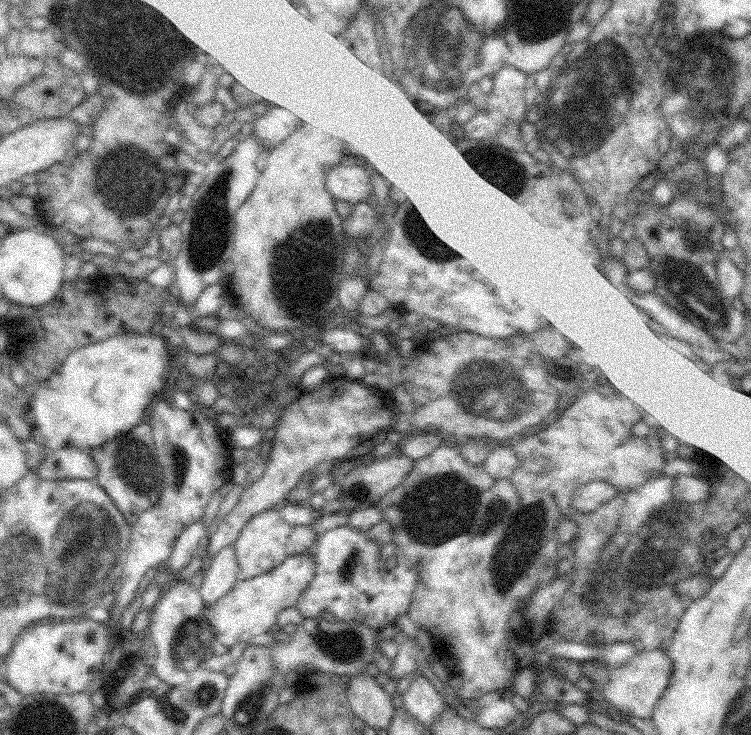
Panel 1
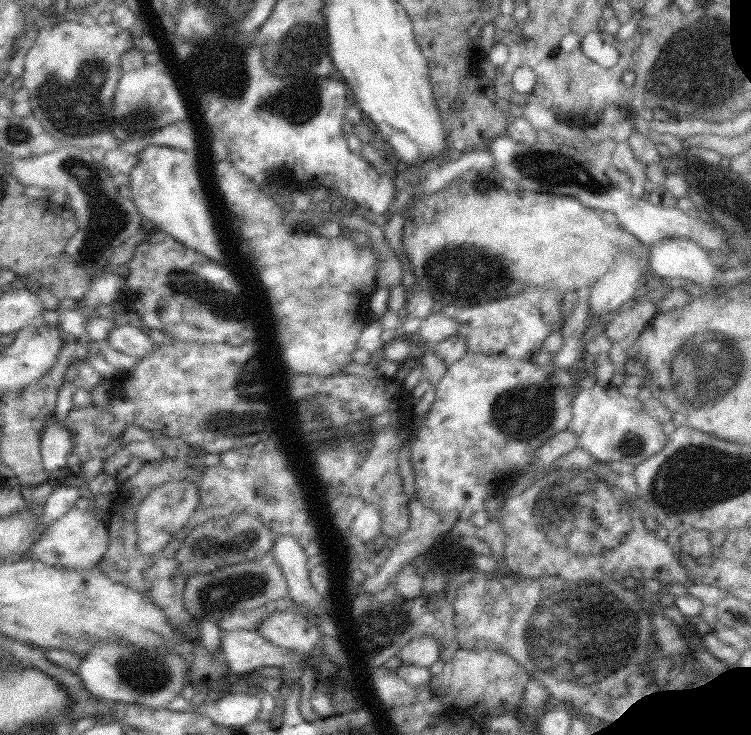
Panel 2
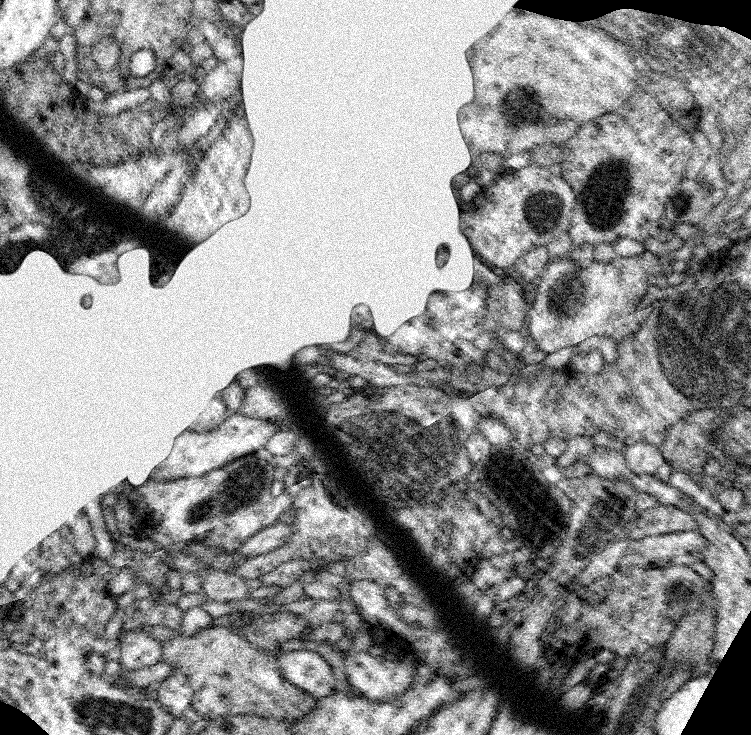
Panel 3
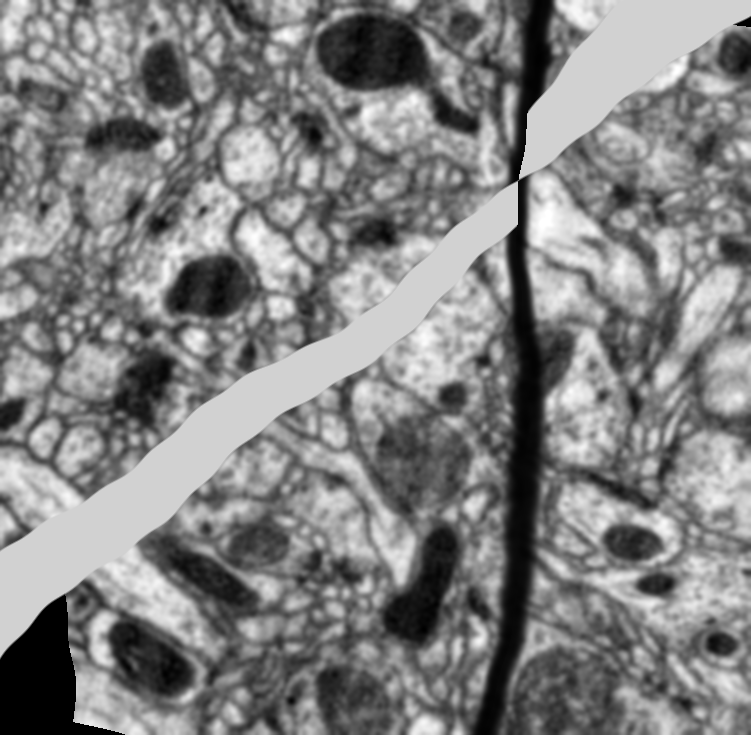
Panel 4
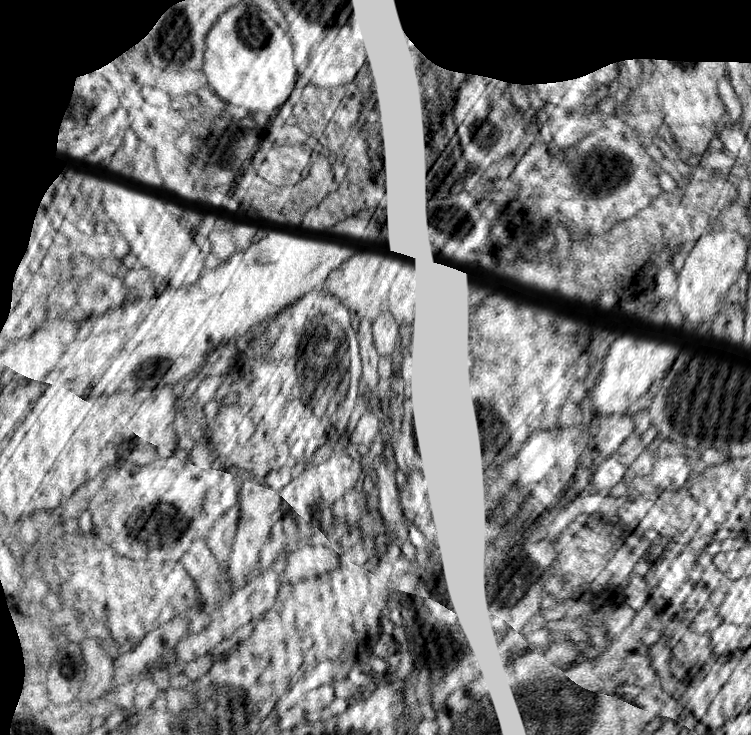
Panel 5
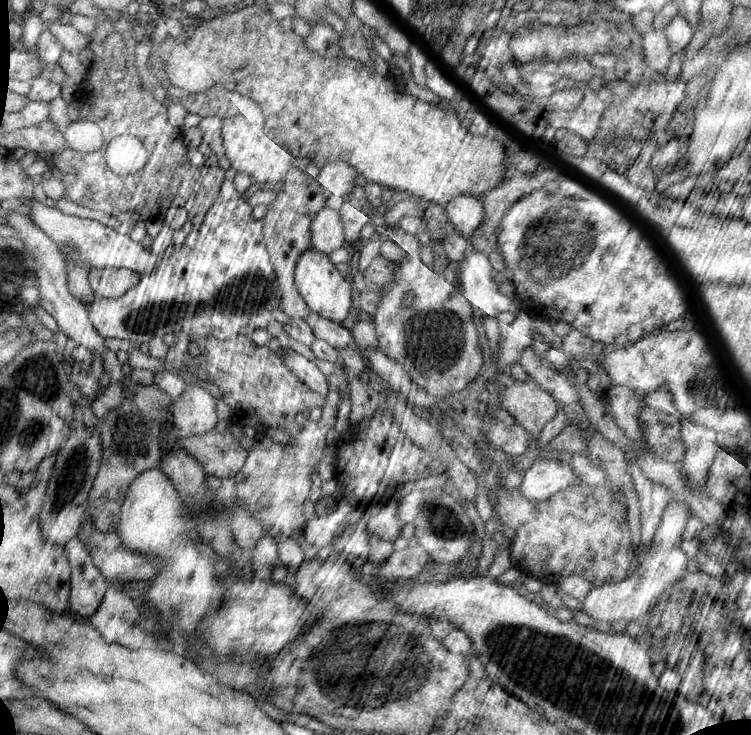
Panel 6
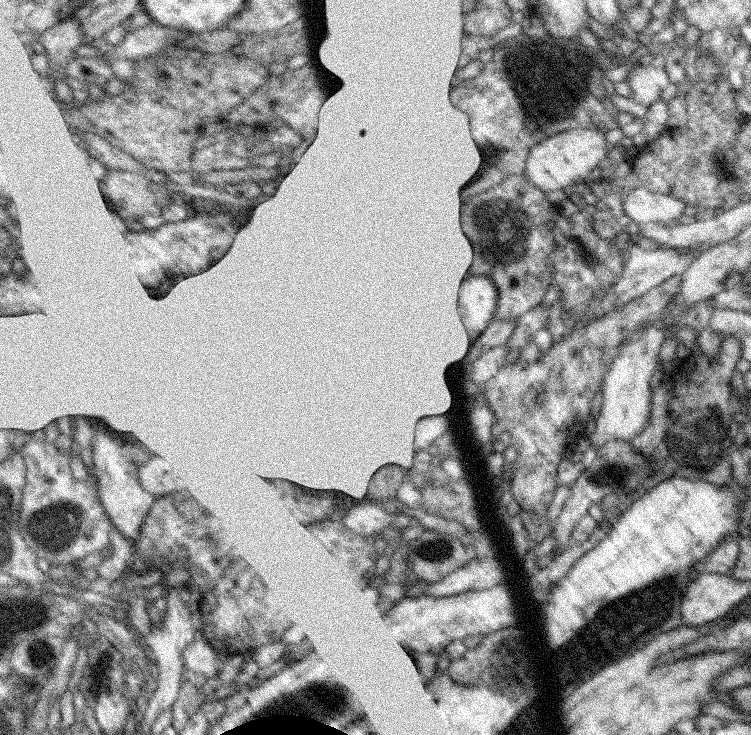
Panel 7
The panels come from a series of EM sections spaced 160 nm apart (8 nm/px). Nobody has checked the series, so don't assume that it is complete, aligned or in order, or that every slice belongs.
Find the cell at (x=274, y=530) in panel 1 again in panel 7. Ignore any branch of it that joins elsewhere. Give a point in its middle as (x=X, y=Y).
(x=560, y=161)

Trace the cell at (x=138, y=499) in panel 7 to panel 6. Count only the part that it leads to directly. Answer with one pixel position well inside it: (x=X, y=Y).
(x=702, y=451)

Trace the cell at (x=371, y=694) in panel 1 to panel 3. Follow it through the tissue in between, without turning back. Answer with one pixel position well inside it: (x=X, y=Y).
(x=140, y=651)

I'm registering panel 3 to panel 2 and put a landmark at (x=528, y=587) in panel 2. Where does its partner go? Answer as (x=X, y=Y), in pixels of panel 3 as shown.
(x=644, y=363)

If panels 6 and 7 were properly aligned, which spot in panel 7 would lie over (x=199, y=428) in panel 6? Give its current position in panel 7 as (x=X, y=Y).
(x=629, y=447)

